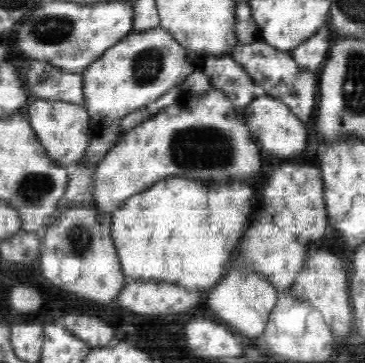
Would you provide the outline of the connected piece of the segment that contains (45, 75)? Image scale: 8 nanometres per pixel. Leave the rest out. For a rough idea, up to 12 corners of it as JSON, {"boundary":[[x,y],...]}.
{"boundary":[[30,60],[31,100],[85,102],[82,73]]}

